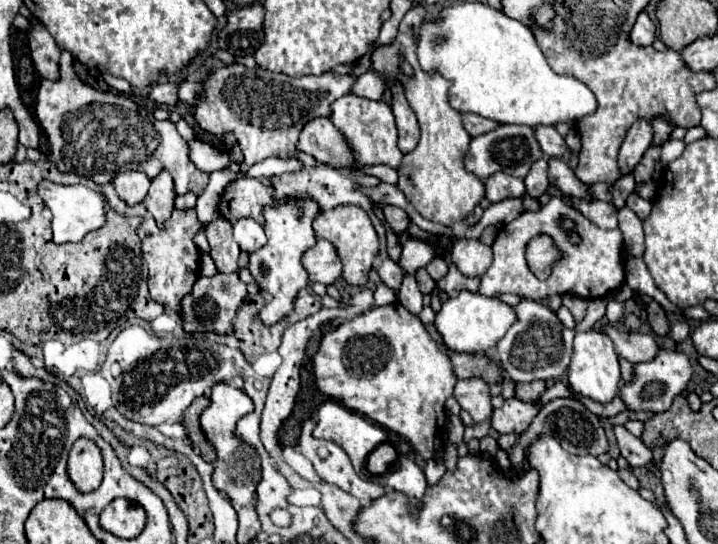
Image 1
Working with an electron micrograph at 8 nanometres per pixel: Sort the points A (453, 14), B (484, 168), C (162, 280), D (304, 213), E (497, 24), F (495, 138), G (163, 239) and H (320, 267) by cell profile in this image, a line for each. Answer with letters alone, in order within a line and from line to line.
A E
B F
C G
D
H

